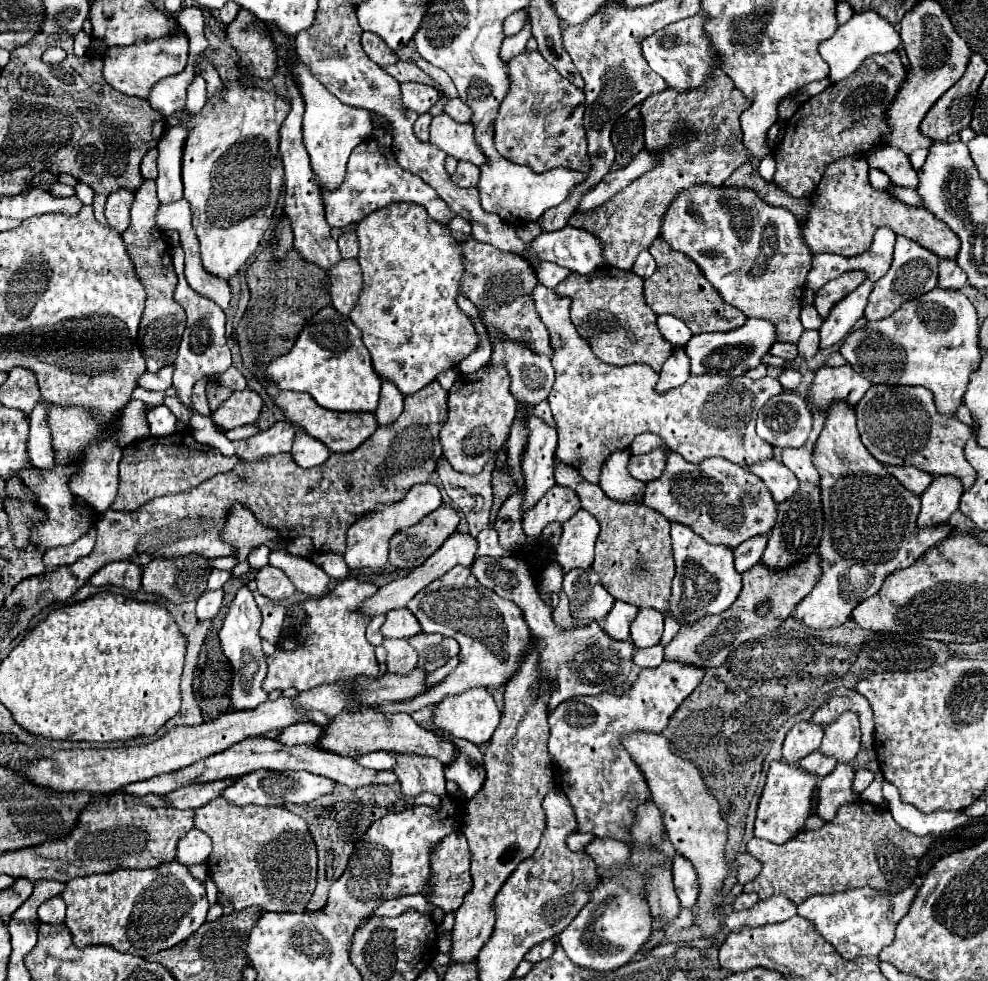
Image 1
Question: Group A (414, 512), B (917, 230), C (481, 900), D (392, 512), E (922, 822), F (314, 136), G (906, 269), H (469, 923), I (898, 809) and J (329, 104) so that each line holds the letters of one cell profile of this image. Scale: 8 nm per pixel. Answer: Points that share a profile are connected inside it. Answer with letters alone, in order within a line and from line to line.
A D
B
C H
E I
F J
G

